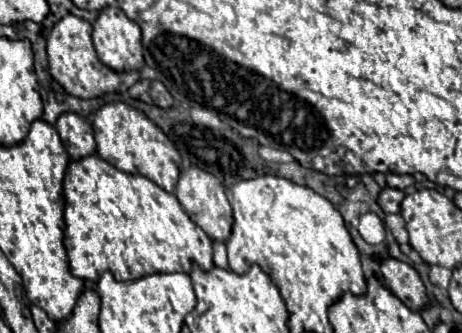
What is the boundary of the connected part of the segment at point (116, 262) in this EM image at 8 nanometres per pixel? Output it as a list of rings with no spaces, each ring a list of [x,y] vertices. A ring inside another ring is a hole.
[[[97,154],[75,160],[69,164],[65,176],[65,248],[71,264],[71,274],[81,280],[97,282],[103,272],[111,272],[115,280],[139,280],[149,274],[191,272],[193,264],[199,264],[207,272],[213,268],[213,250],[209,236],[185,214],[179,200],[159,188],[145,176],[133,176],[107,164]]]

